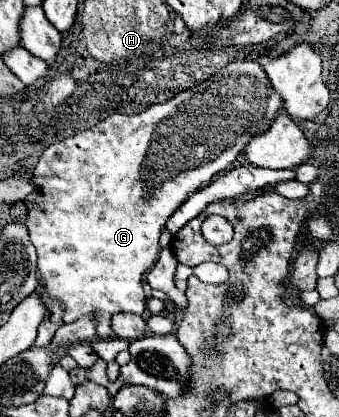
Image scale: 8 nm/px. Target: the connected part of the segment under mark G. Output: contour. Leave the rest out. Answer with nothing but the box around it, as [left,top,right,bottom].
[25,60,281,338]

